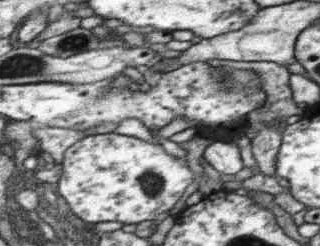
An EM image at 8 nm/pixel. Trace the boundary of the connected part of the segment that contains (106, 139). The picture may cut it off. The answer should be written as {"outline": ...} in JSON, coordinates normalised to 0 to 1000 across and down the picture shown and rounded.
{"outline":[[[369,541],[269,553],[200,622],[188,667],[194,691],[178,780],[203,805],[234,878],[284,911],[372,898],[428,915],[428,902],[450,894],[484,894],[497,870],[528,858],[566,813],[584,756],[609,728],[581,642],[531,634],[503,589]]]}

